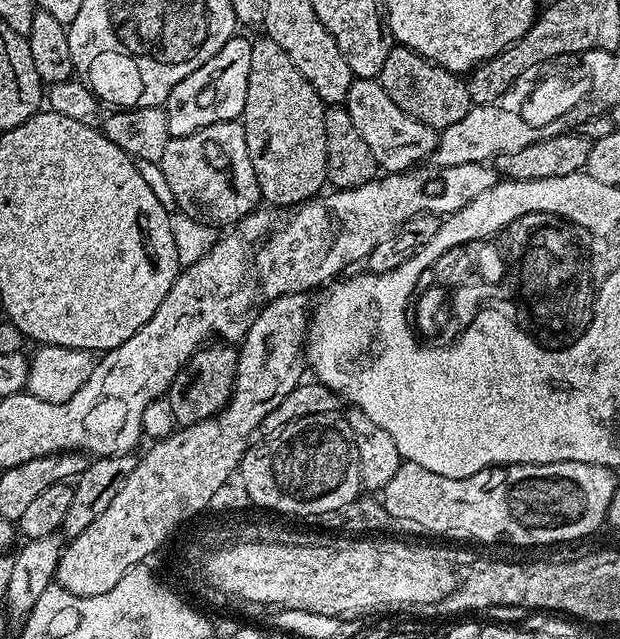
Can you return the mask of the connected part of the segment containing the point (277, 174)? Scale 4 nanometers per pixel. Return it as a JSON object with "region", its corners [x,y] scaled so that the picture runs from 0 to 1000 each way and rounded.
{"region":[[[429,56],[405,67],[402,88],[402,138],[395,144],[395,169],[389,186],[402,250],[415,275],[418,300],[426,318],[444,322],[481,324],[502,315],[529,290],[527,233],[524,232],[524,161],[515,155],[505,131],[485,119],[479,100],[466,94],[460,75]]]}

